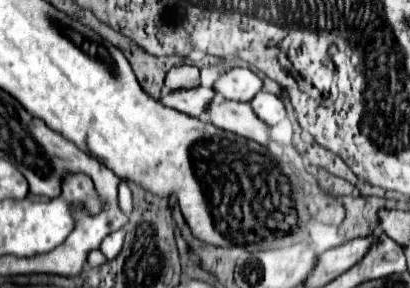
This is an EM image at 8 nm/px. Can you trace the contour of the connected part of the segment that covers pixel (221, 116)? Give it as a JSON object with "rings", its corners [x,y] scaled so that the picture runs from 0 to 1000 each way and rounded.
{"rings":[[[527,347],[512,361],[507,396],[517,431],[551,458],[571,458],[600,486],[629,493],[644,514],[659,493],[654,438],[620,396],[610,361],[585,361],[566,347],[546,347],[537,361],[537,347]]]}

